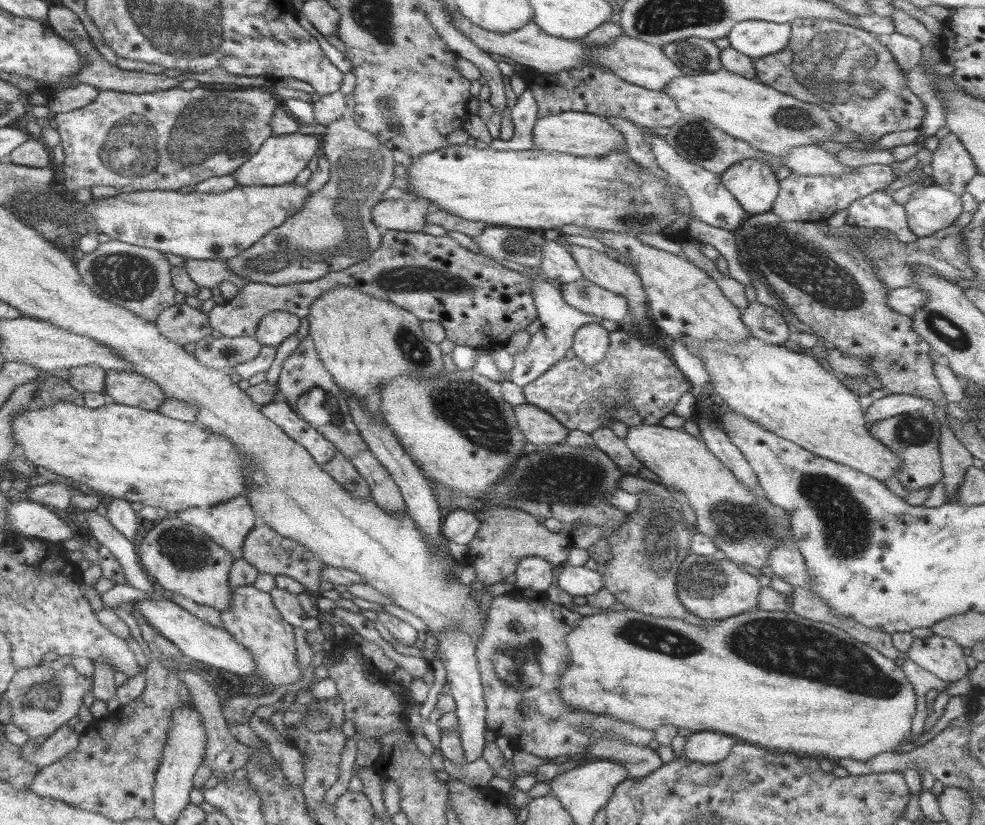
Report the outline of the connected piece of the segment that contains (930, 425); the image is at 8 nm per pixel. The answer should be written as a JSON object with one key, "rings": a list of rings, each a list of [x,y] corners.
{"rings":[[[923,411],[905,412],[898,416],[874,421],[869,424],[869,429],[875,439],[897,454],[900,469],[894,474],[904,490],[911,492],[932,487],[943,479],[939,451],[939,435],[942,427],[934,424],[934,416],[926,416],[926,412]]]}

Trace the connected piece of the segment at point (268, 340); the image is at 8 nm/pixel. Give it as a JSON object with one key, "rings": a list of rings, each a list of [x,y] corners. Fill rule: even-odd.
{"rings":[[[275,310],[260,319],[255,337],[261,345],[278,346],[300,328],[300,317],[291,312]]]}

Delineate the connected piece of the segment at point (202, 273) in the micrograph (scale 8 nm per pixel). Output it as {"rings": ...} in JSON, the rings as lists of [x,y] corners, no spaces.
{"rings":[[[185,258],[185,272],[197,284],[198,287],[214,288],[218,287],[224,280],[229,280],[239,288],[249,282],[247,278],[237,276],[230,271],[225,260],[192,260]]]}

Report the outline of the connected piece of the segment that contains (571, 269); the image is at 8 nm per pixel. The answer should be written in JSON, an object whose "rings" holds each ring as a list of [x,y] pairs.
{"rings":[[[546,240],[541,253],[539,268],[547,278],[554,278],[560,283],[576,282],[583,278],[582,272],[565,245]]]}

